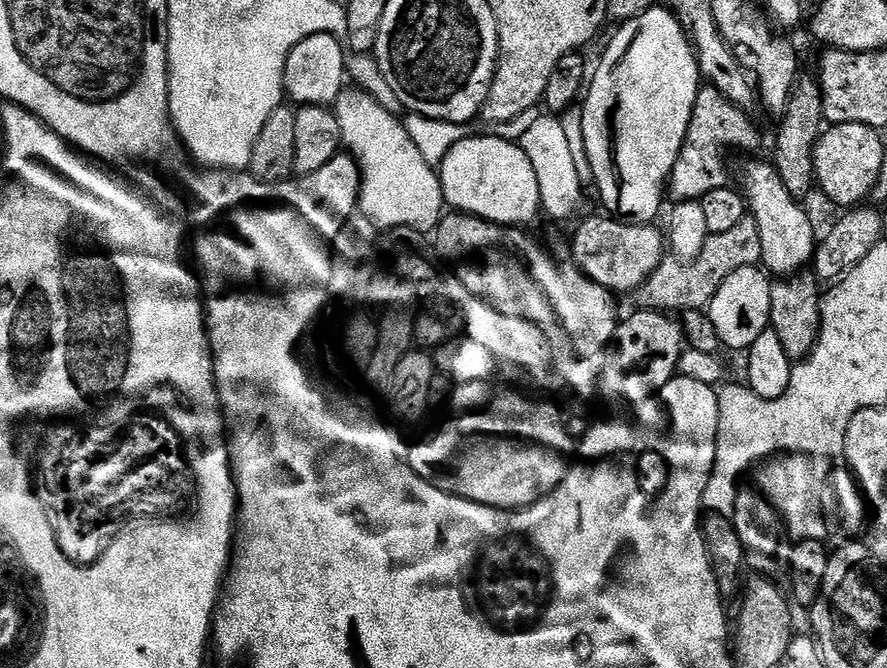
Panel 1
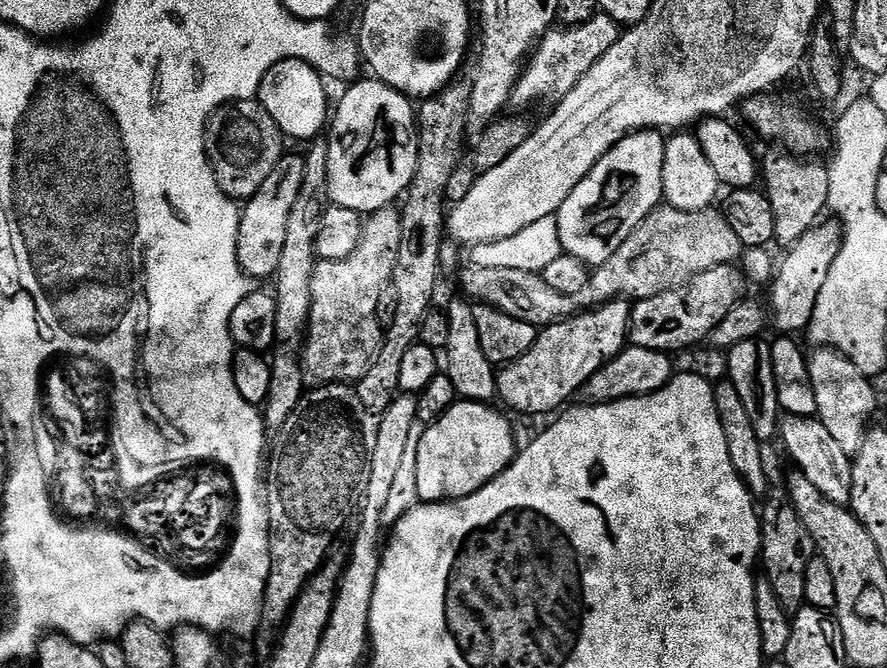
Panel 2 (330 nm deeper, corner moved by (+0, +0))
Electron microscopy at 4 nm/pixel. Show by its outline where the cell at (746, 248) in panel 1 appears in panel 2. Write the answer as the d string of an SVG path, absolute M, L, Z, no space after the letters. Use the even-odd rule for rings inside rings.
M664 202L642 218L630 238L626 238L616 253L589 275L588 287L578 290L578 294L558 294L558 290L546 286L541 273L527 273L526 270L468 266L460 276L460 284L469 301L489 304L491 308L502 310L502 314L510 314L510 318L518 318L518 322L533 324L537 330L543 330L549 324L560 324L572 316L595 310L609 300L627 298L635 302L683 288L698 274L714 270L714 266L736 264L744 249L719 207L683 212Z

